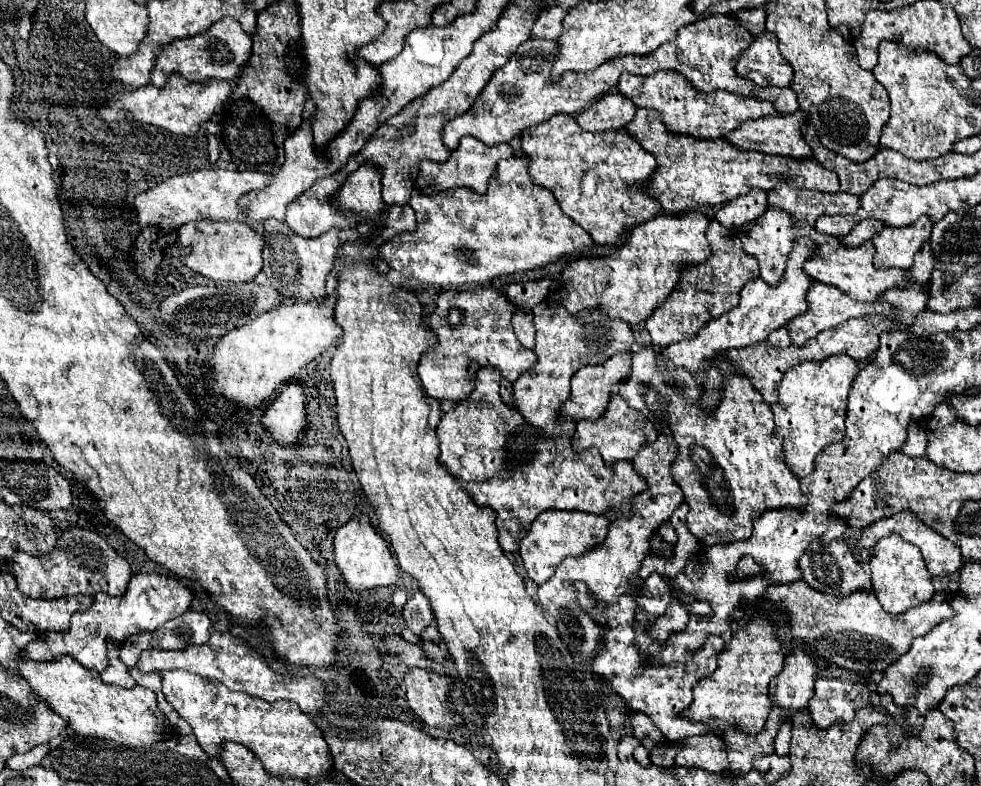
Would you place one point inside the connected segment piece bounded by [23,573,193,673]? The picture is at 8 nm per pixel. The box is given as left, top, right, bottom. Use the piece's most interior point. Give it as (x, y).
(151, 599)

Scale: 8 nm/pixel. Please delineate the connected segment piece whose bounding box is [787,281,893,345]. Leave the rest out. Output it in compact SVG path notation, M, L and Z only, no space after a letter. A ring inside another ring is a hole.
M819 281L811 283L811 287L807 291L807 305L809 307L803 315L797 315L793 321L787 323L787 331L789 331L789 337L791 337L793 345L805 345L819 331L841 325L851 317L863 317L865 313L873 313L873 311L875 313L893 313L891 305L885 305L885 303L879 303L879 301L877 303L859 303L859 301L853 301L851 297L847 297L845 293L841 293L841 289L837 289L833 285L823 285Z

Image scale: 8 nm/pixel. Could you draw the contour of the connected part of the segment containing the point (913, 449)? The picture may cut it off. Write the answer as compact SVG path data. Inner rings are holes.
M911 425L909 427L909 437L903 445L903 453L909 455L909 457L923 457L925 455L925 445L927 445L927 437L925 437L925 431L917 425Z

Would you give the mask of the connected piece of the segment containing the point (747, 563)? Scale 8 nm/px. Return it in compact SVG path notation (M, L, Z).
M745 555L741 561L739 561L739 565L737 565L737 571L735 571L735 575L731 575L729 577L729 581L735 581L735 579L741 579L741 577L753 577L753 575L759 575L763 569L749 557L749 555Z

